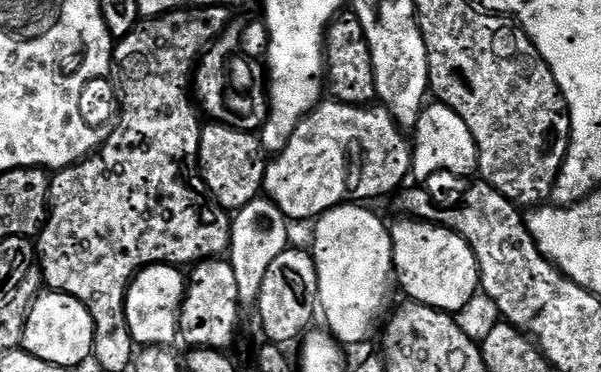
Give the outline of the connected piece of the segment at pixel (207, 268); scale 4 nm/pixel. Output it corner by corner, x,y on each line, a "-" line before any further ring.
203,259
189,270
178,325
180,341
186,347
229,350
238,333
238,316
243,313
239,285
236,284
235,272
229,260

